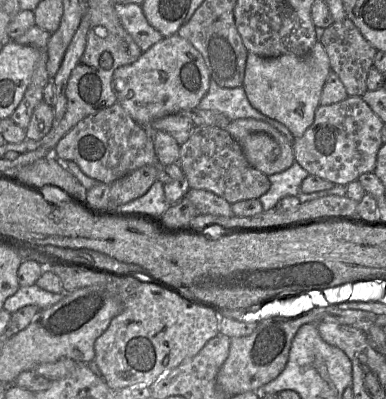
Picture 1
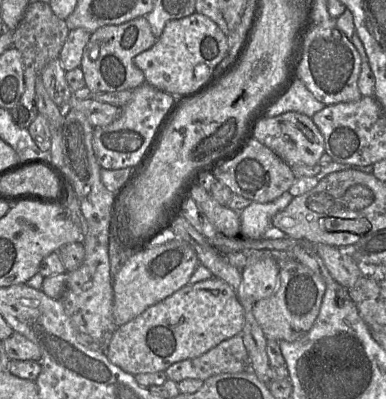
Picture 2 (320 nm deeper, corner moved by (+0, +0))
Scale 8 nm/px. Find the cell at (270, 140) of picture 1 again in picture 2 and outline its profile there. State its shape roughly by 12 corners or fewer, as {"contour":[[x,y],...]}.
{"contour":[[263,118],[253,138],[290,166],[314,166],[325,152],[312,118]]}

